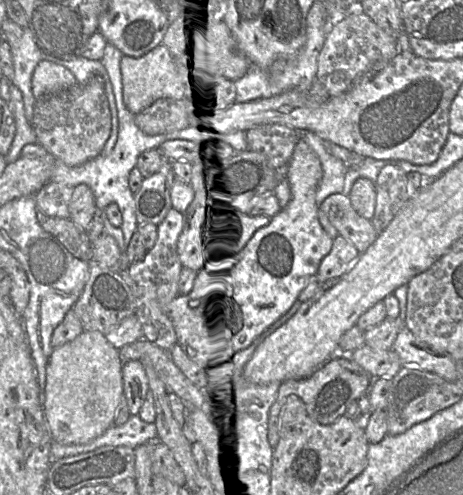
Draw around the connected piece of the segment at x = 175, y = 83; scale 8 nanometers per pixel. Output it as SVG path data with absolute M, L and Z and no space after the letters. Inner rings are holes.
M163 44L141 57L123 55L120 62L123 86L123 101L132 114L138 114L160 98L186 101L185 93L177 74L173 57Z

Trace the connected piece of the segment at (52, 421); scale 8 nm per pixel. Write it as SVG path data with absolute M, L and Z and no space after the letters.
M83 330L74 340L54 348L46 367L45 420L55 442L86 444L114 424L124 387L119 350L98 331Z

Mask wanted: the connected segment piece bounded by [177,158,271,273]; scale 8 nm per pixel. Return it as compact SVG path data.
M207 158L194 165L192 187L194 199L185 212L184 227L177 243L179 260L183 267L204 272L222 261L239 247L259 228L270 222L265 215L250 214L247 209L237 209L222 200L212 187L213 161Z

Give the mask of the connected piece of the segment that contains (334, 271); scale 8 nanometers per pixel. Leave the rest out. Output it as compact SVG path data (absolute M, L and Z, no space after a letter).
M338 234L333 239L331 250L321 260L316 274L322 281L339 277L352 267L360 254L351 242Z

